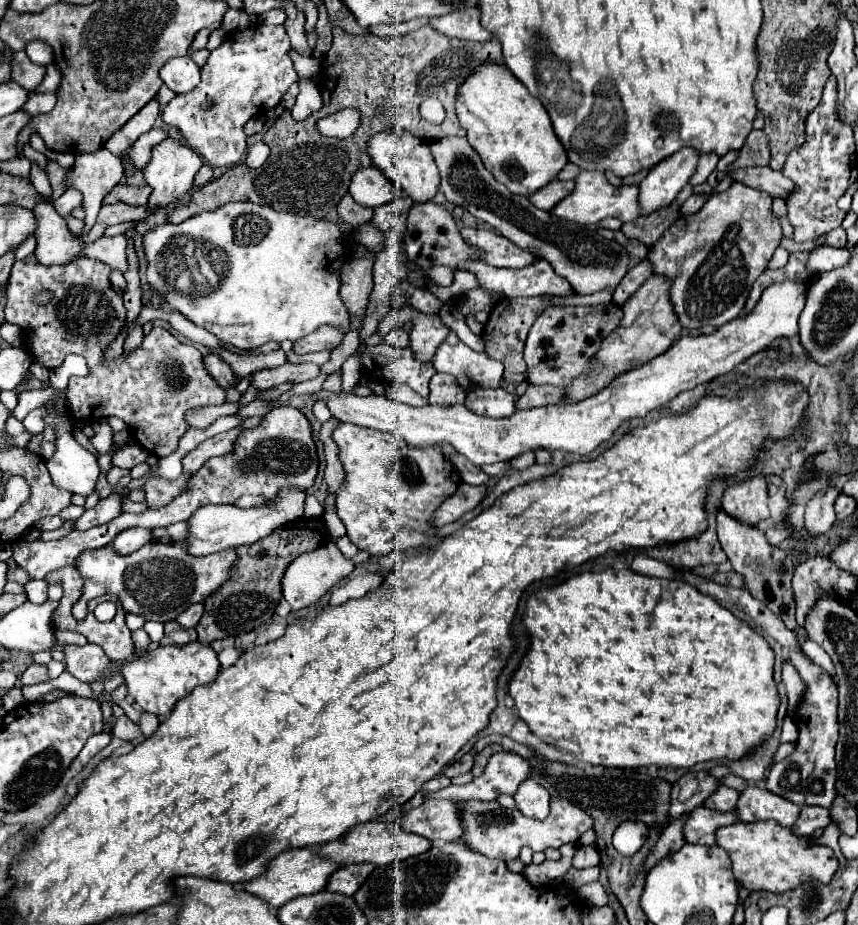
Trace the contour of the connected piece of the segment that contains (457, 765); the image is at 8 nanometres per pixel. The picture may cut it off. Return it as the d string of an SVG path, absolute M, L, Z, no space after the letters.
M464 754L460 760L456 760L454 764L450 764L448 768L446 768L446 776L448 778L454 778L454 776L460 776L460 774L466 774L466 772L470 772L470 768L472 768L472 754Z

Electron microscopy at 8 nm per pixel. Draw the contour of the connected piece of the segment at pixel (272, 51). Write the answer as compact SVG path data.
M250 26L240 32L232 32L226 36L226 40L210 52L208 64L202 68L202 82L190 90L188 94L174 96L164 108L162 108L162 120L168 126L174 126L182 132L186 138L186 144L198 152L210 166L234 166L240 162L240 158L246 154L246 134L244 124L250 118L256 118L262 112L272 110L278 106L280 98L290 86L298 81L293 62L288 56L288 34L284 26Z

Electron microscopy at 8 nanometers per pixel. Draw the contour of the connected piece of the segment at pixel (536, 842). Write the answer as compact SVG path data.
M562 798L550 800L550 814L544 820L526 818L516 808L504 808L496 800L490 802L464 800L458 802L458 806L460 806L460 826L464 830L458 842L466 844L470 850L486 858L500 858L504 862L518 858L520 848L524 846L532 848L532 852L538 852L546 848L560 848L566 842L576 842L594 824L590 816L584 814L584 810Z

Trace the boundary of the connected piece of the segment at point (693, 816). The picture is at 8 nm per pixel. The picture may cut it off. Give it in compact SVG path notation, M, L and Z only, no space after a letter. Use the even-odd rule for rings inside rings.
M694 808L684 822L682 836L688 844L714 846L714 832L726 824L738 822L734 812L710 812L710 808Z

